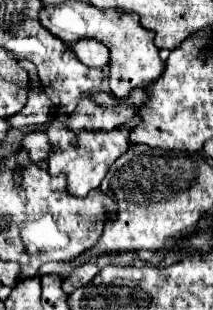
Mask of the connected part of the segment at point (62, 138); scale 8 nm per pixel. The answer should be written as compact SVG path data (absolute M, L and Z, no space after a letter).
M60 115L58 119L52 121L52 125L48 127L48 135L50 141L54 145L54 153L48 159L48 171L52 175L66 175L66 187L70 195L76 197L86 197L90 191L94 191L100 181L104 179L104 175L108 173L110 165L126 151L128 147L128 131L138 123L138 119L134 117L128 125L124 125L122 129L114 129L110 133L82 133L78 137L76 145L70 145L70 133L66 131L66 115Z

